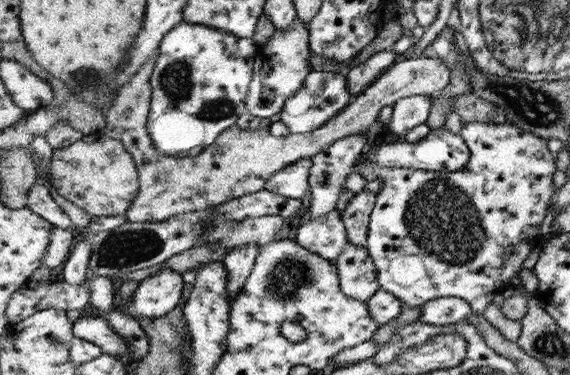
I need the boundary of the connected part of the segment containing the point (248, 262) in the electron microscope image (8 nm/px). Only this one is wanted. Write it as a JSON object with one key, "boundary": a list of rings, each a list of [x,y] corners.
{"boundary":[[[244,244],[229,251],[222,261],[229,271],[228,297],[230,303],[244,288],[246,279],[251,275],[252,267],[255,265],[258,251],[258,244]]]}

